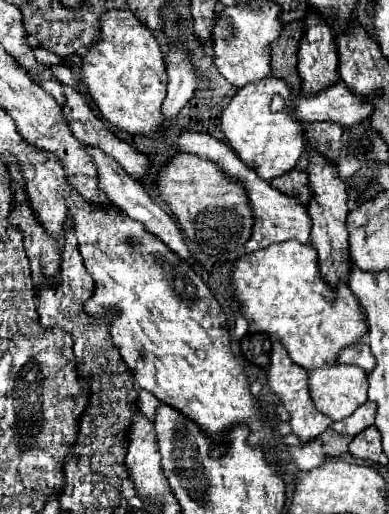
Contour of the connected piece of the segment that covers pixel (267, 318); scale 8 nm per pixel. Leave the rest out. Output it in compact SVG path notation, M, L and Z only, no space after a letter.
M284 241L260 249L252 255L240 257L232 271L232 285L234 285L234 297L238 301L238 309L248 319L250 331L278 335L292 361L302 365L304 369L320 369L334 365L338 353L348 345L356 345L362 339L362 335L366 335L368 331L366 313L360 301L352 295L348 285L340 283L336 289L332 289L324 281L318 267L318 253L312 245Z

